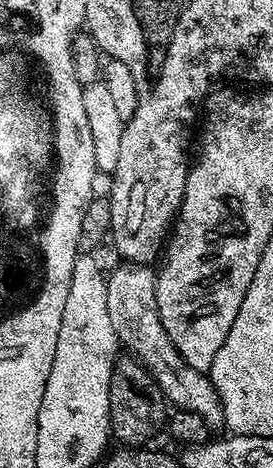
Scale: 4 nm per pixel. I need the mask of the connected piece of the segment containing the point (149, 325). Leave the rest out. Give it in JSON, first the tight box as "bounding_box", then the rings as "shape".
{"bounding_box":[106,265,224,429],"shape":[[[146,265],[121,266],[106,275],[108,317],[112,321],[112,329],[116,329],[119,344],[150,370],[171,408],[200,413],[211,429],[221,428],[224,423],[222,401],[209,374],[187,365],[160,321],[160,309],[156,305],[155,272]]]}

